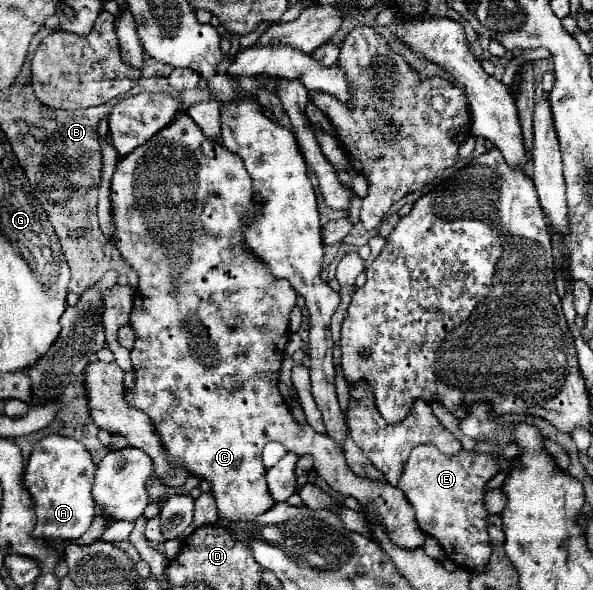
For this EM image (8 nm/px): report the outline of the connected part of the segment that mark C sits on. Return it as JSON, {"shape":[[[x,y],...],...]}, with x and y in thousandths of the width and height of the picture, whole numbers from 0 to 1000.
{"shape":[[[305,186],[305,193],[295,200],[295,207],[288,207],[288,214],[278,214],[275,220],[268,220],[268,227],[261,227],[261,234],[248,237],[241,247],[228,251],[221,261],[214,261],[201,271],[191,305],[187,305],[187,349],[191,349],[191,380],[194,380],[194,417],[204,427],[204,434],[218,444],[218,451],[228,454],[234,464],[234,485],[231,485],[234,495],[228,498],[228,515],[224,515],[224,529],[221,529],[221,556],[228,563],[228,586],[221,590],[228,654],[221,661],[207,661],[207,675],[218,688],[251,702],[251,708],[261,722],[261,732],[275,742],[275,759],[282,763],[282,780],[288,783],[288,790],[309,790],[319,803],[336,807],[356,820],[356,837],[366,851],[369,878],[430,881],[437,871],[450,868],[464,854],[454,837],[450,817],[447,817],[447,790],[440,780],[440,766],[450,749],[470,749],[487,766],[497,766],[504,773],[521,769],[531,780],[535,803],[565,834],[572,834],[578,841],[599,841],[605,851],[616,851],[622,861],[622,875],[632,881],[646,881],[646,888],[656,898],[659,915],[669,925],[680,925],[680,929],[710,925],[717,919],[717,905],[707,898],[707,888],[700,885],[696,858],[686,851],[686,844],[680,844],[680,834],[653,817],[599,807],[582,783],[578,763],[555,739],[535,736],[524,722],[504,722],[494,712],[484,681],[470,668],[470,624],[477,614],[481,583],[487,576],[487,563],[484,563],[487,559],[487,532],[497,519],[501,498],[497,498],[497,488],[484,475],[460,471],[454,451],[444,441],[430,437],[430,431],[423,431],[423,424],[413,417],[410,397],[413,397],[417,383],[427,376],[427,363],[437,353],[437,346],[427,339],[427,312],[423,312],[423,302],[410,281],[410,271],[400,261],[376,251],[369,241],[349,234],[339,224],[339,217],[325,207],[325,200],[312,186]]]}

